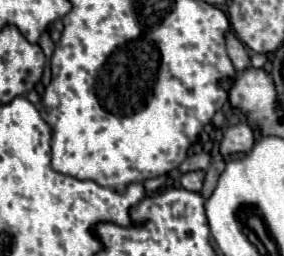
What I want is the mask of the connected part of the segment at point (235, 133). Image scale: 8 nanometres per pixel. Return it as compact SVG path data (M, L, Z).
M237 123L225 129L221 139L221 155L235 155L235 153L247 153L255 143L253 129L249 123Z

